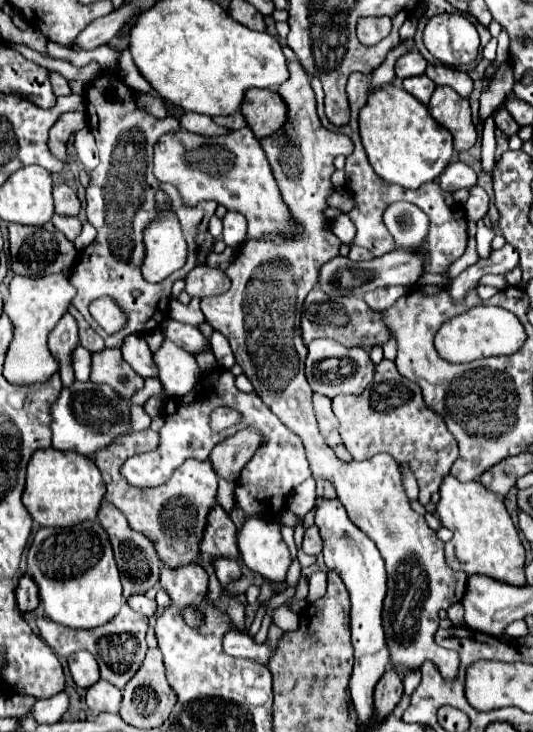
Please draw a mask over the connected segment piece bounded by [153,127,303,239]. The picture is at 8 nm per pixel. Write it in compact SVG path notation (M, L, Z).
M249 127L231 131L223 137L203 137L185 129L171 135L167 133L155 145L153 175L159 183L171 183L181 193L187 207L199 201L214 200L229 211L243 213L249 221L249 237L253 239L263 239L267 235L297 237L303 233L301 225L291 217L265 151Z

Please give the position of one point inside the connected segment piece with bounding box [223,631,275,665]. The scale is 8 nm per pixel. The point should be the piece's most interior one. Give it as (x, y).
(236, 645)

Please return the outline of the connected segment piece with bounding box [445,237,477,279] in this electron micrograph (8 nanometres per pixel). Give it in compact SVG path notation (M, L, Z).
M471 237L469 239L469 245L467 245L467 251L453 263L453 265L449 265L449 269L445 271L445 275L447 277L451 277L451 279L455 279L457 277L457 273L461 273L463 269L467 269L469 265L473 265L477 261L477 251L475 251L475 239Z

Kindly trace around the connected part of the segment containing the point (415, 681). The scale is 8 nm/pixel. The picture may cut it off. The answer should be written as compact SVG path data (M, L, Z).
M419 670L407 673L407 675L405 675L405 679L403 679L403 683L405 683L405 695L409 695L409 697L411 697L413 689L419 685L420 681L421 673Z

